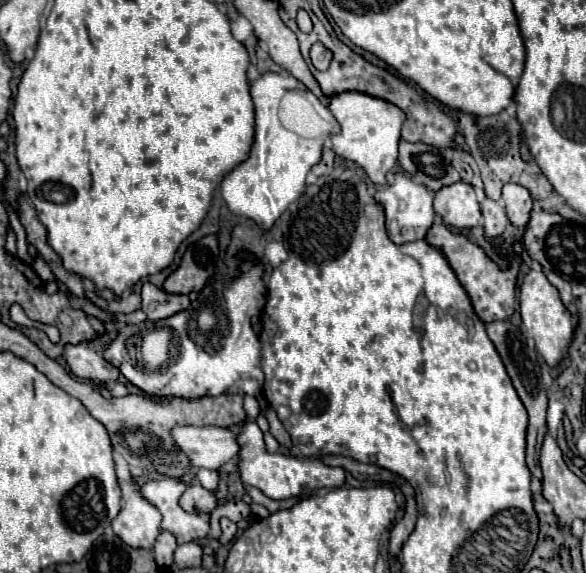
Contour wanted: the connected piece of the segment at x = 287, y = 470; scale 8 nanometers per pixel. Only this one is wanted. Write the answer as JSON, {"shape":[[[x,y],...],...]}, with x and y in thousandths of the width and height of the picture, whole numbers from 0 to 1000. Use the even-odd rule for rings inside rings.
{"shape":[[[435,733],[411,743],[404,757],[408,771],[408,827],[415,848],[442,852],[462,873],[490,873],[510,866],[514,859],[538,855],[538,852],[578,852],[589,841],[589,820],[578,813],[558,813],[541,799],[517,799],[497,792],[459,792],[451,773],[451,757]]]}

